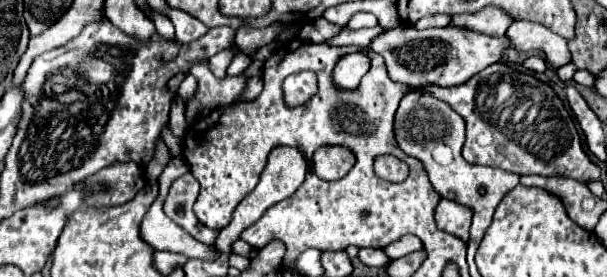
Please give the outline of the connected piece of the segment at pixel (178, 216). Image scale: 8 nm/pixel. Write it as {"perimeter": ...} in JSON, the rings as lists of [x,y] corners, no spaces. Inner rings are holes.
{"perimeter":[[[183,174],[171,184],[169,196],[165,200],[165,214],[181,226],[187,234],[191,234],[195,240],[205,240],[205,228],[199,224],[197,216],[193,214],[193,204],[197,200],[195,192],[199,192],[199,182],[191,178],[191,174]]]}

